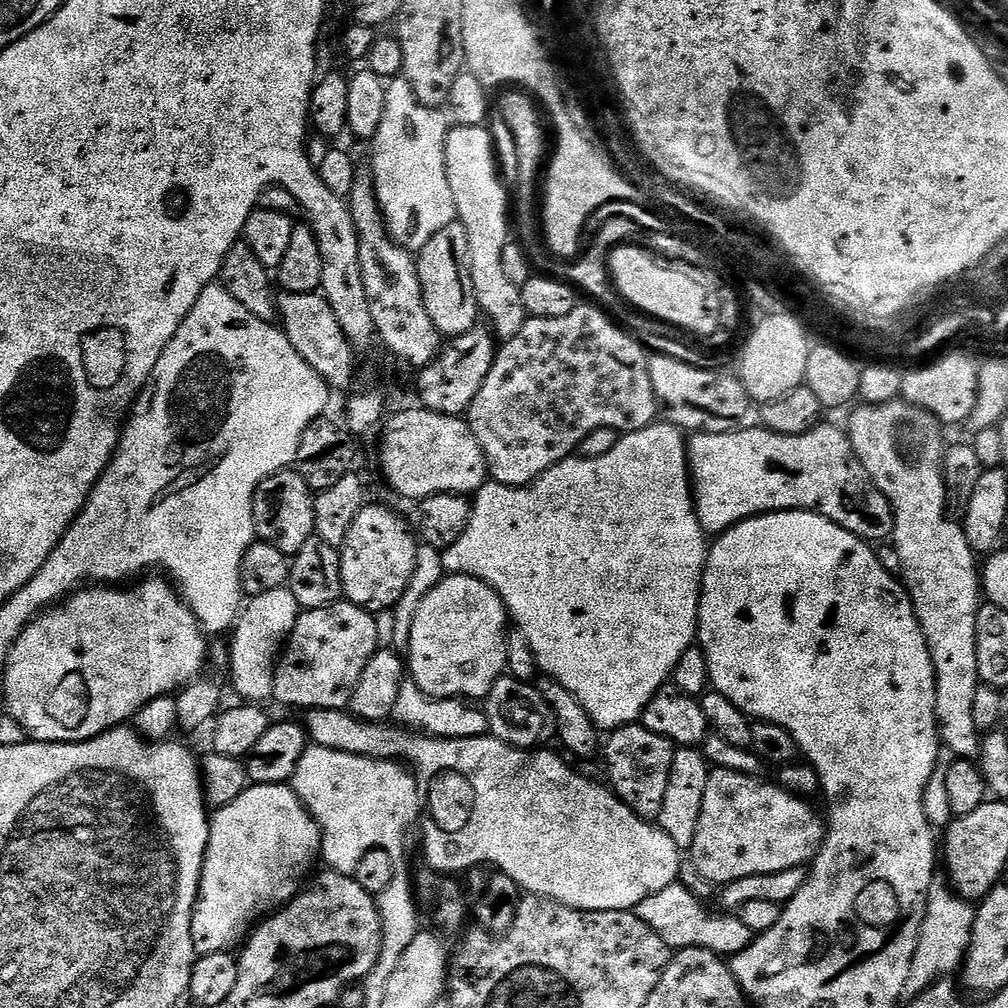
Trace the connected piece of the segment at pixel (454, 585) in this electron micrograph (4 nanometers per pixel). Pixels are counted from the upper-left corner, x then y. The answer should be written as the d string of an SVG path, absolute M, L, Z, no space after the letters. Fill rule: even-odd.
M445 575L423 599L418 614L414 617L406 653L406 668L410 673L410 680L433 700L467 698L472 702L483 701L490 694L494 682L505 675L508 666L509 631L508 607L490 585L473 576Z

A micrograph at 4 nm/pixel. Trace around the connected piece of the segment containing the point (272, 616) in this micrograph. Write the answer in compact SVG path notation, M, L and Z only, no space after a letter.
M286 586L278 590L270 590L270 594L258 594L251 597L243 605L242 611L234 625L236 637L230 640L230 673L236 683L236 692L244 702L264 702L260 700L273 699L272 691L276 685L276 665L282 655L282 649L292 635L302 609L298 598Z

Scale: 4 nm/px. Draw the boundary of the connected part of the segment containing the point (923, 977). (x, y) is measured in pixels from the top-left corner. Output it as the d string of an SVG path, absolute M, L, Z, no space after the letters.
M938 874L932 880L930 894L926 902L926 918L922 918L922 930L918 934L918 946L914 950L914 962L910 962L910 975L906 978L905 997L921 996L938 980L951 977L951 972L959 973L964 956L972 941L972 927L976 908L952 891L948 877Z

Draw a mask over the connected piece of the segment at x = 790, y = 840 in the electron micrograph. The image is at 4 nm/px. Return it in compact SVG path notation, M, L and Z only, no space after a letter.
M725 768L709 771L706 782L706 798L702 798L702 818L698 818L698 834L690 849L690 859L713 886L738 882L738 878L750 878L753 874L778 874L786 870L811 865L824 846L825 821L812 809L813 805L799 796L792 796L779 783L767 784L764 778L731 772Z

